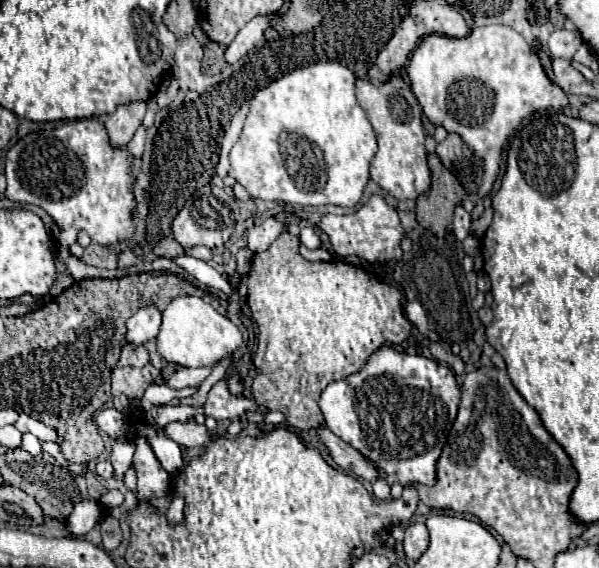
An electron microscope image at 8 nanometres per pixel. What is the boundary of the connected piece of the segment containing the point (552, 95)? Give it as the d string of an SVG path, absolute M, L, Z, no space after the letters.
M502 25L476 27L462 39L438 33L426 35L410 53L406 73L430 123L458 133L466 145L484 159L480 197L490 193L500 169L502 147L520 121L534 111L550 107L562 109L568 105L566 93L546 77L538 55L528 47L524 37Z

